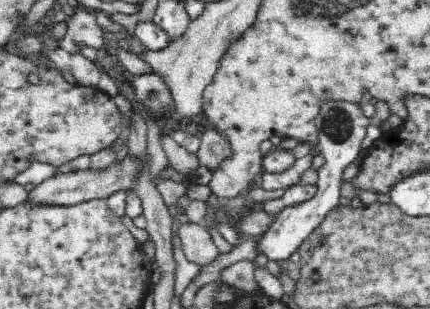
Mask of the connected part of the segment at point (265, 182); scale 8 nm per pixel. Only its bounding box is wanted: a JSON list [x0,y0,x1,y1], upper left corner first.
[258,143,319,191]

